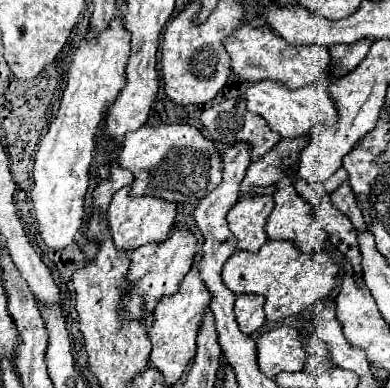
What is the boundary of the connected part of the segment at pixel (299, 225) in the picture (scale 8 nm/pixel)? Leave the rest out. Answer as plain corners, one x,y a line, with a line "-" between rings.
288,174
286,178
282,178
276,184
276,194
274,194
276,206
274,206
272,214
268,216
264,230
266,230
266,236
270,240
280,240
280,236
282,236
284,240
294,242
296,246
304,246
304,248
300,248
304,254
316,254
318,250
324,250
326,248
326,238
328,236
322,230
322,226
316,222
310,204
304,198
300,198
296,194
296,190
292,188
292,178
294,178
294,174

